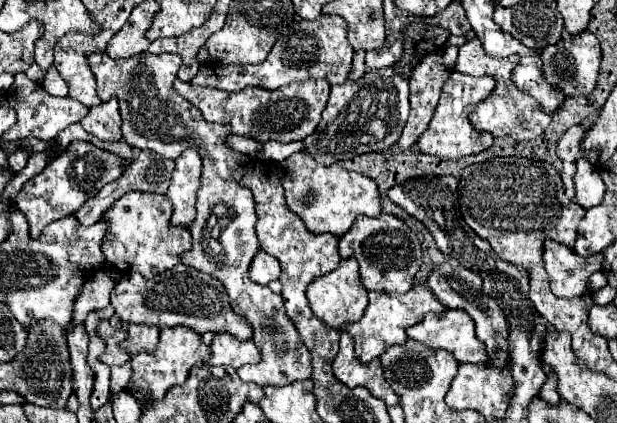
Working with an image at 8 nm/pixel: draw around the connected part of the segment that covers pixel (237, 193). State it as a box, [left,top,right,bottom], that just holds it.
[88,52,312,386]

